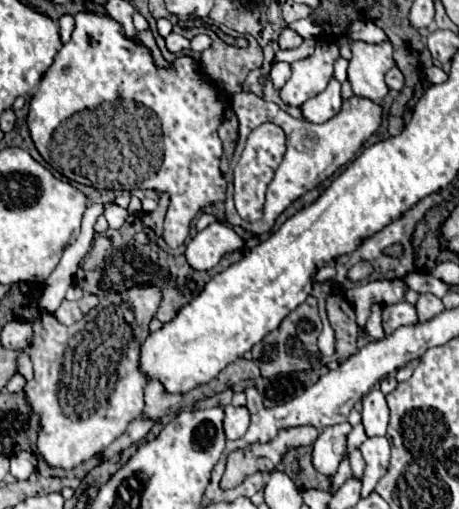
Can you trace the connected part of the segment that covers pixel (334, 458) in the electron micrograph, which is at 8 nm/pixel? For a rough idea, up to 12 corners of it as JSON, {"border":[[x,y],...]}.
{"border":[[350,423],[322,429],[312,463],[332,477],[346,453]]}

